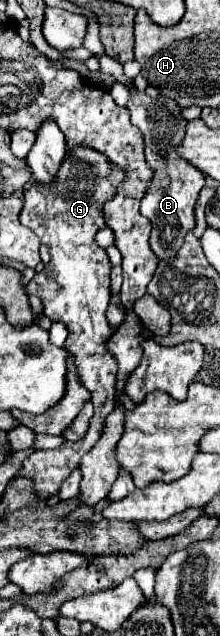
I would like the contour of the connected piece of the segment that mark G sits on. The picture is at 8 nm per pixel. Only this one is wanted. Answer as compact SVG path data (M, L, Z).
M81 144L73 146L73 150L67 152L51 184L33 182L33 186L23 194L23 210L19 214L21 224L31 228L41 238L41 242L51 248L51 262L27 284L27 294L41 298L47 318L67 324L69 338L65 342L65 348L75 356L77 374L83 386L91 392L91 402L95 406L89 430L81 440L65 442L55 450L37 450L23 462L19 476L31 476L37 492L43 498L59 492L61 482L79 466L81 456L89 452L97 442L105 416L115 406L117 362L105 348L107 338L113 334L113 328L109 326L109 320L105 316L111 300L111 262L107 252L95 242L95 236L105 228L105 202L117 194L123 182L125 170L113 166L113 162L109 162L109 158L95 148Z

